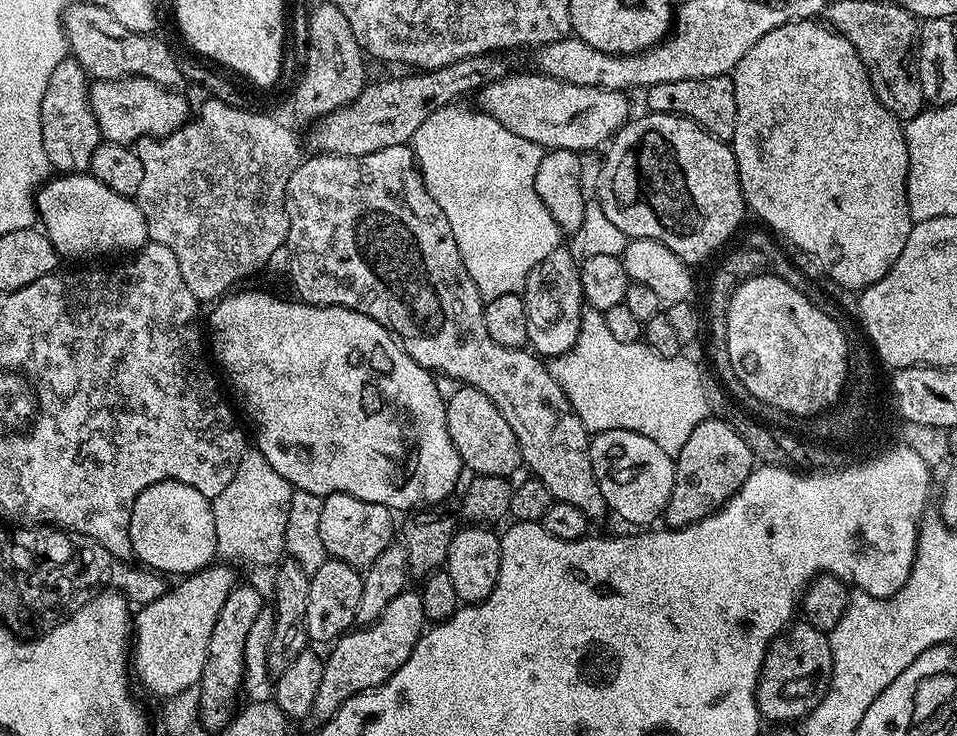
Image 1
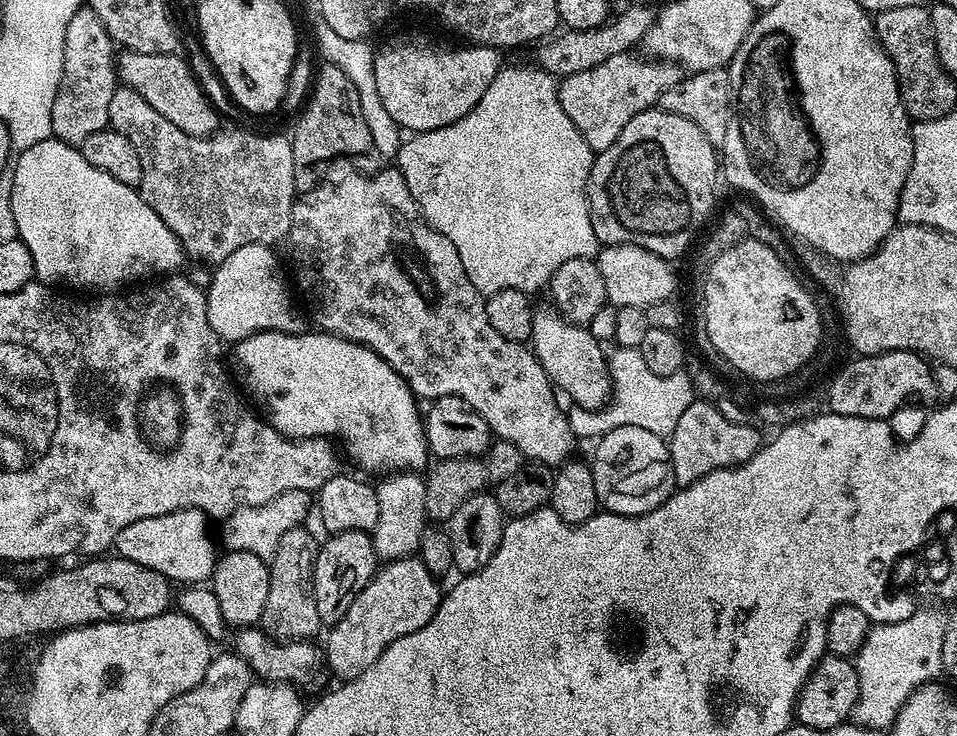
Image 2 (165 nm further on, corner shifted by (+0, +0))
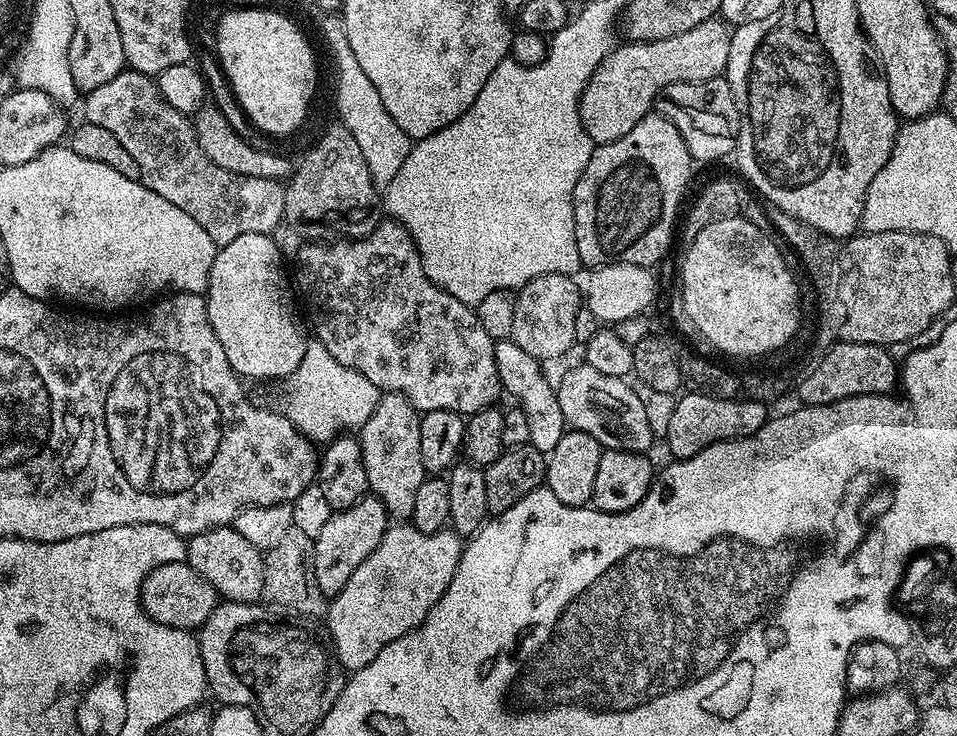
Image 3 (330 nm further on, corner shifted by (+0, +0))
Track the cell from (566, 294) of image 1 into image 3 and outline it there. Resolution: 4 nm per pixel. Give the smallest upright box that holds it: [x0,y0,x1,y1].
[556,362,639,452]

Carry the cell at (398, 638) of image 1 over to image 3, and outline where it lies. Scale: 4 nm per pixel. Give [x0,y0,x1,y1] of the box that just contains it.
[326,522,465,673]

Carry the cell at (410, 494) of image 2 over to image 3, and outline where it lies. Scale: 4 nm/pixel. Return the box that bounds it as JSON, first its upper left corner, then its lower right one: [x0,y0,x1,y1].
[358,392,426,522]

